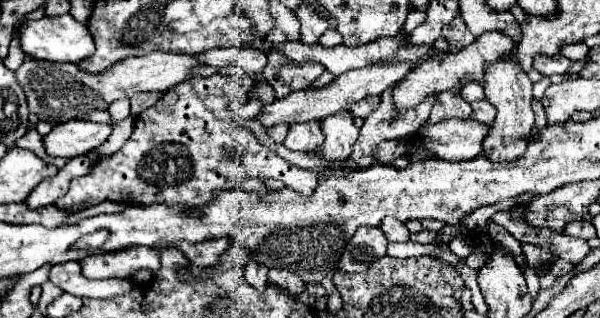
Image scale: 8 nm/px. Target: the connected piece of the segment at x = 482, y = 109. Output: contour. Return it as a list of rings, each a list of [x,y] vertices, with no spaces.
[[[482,99],[482,101],[474,101],[472,103],[472,115],[470,115],[474,121],[480,121],[482,125],[490,125],[492,121],[494,121],[494,117],[496,117],[496,109],[486,101],[486,99]]]

